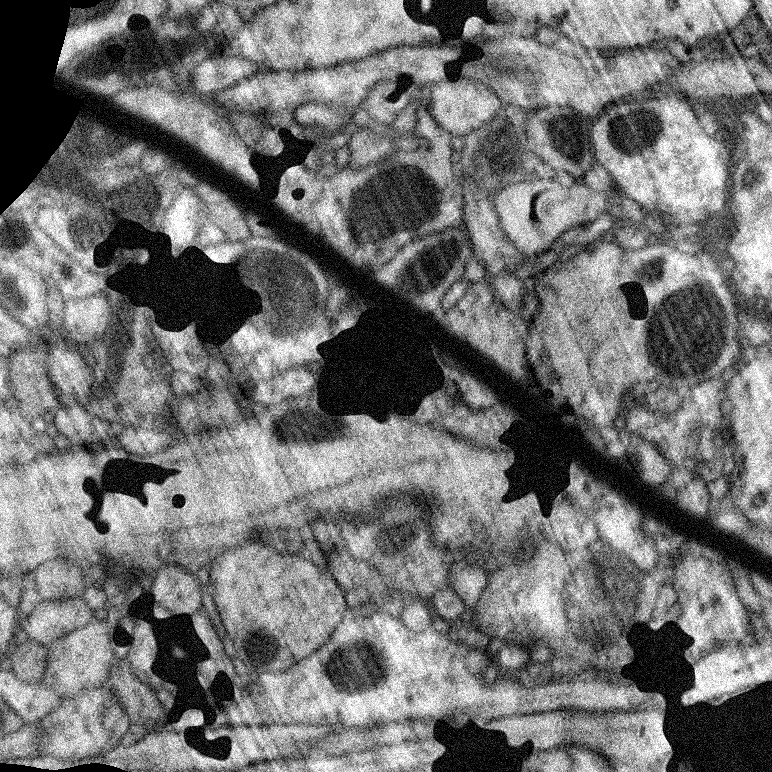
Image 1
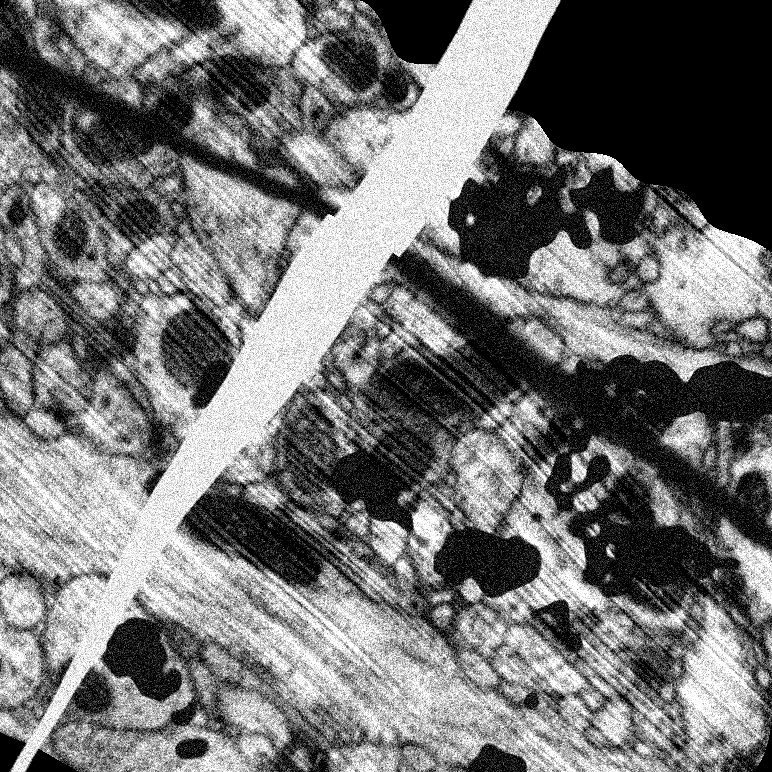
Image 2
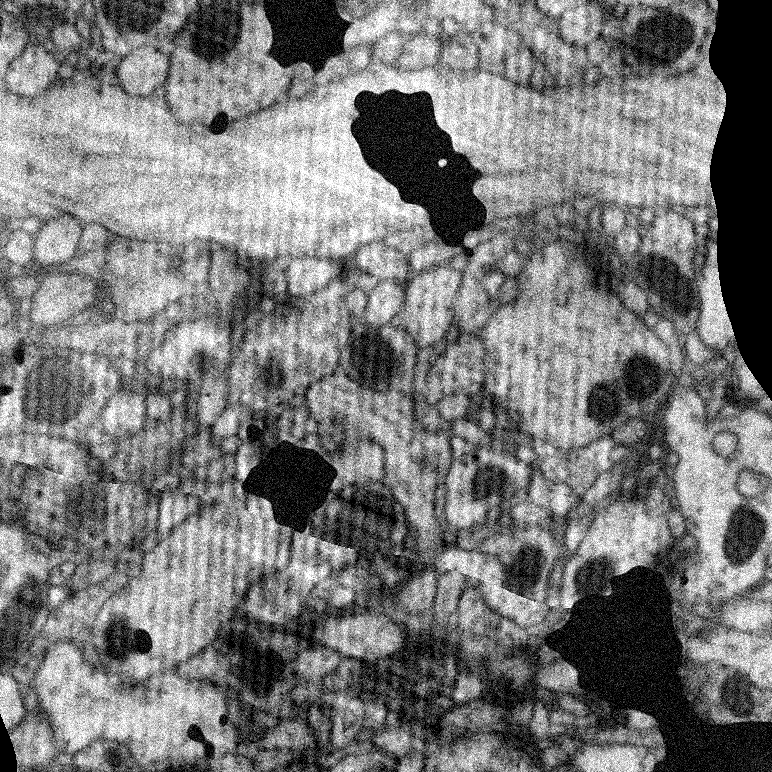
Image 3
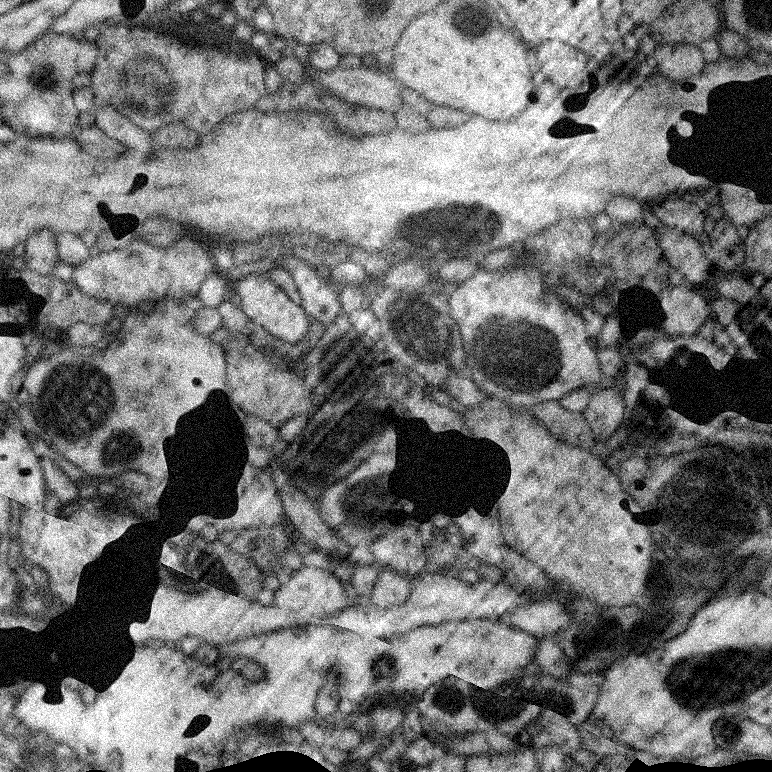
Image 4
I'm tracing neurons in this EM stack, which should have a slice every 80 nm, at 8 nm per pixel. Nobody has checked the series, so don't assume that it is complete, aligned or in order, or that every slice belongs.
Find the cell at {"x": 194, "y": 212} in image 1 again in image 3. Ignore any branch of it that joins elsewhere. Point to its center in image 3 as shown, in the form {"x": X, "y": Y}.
{"x": 124, "y": 416}

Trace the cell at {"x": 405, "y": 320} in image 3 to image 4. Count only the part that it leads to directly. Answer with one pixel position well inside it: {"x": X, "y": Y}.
{"x": 264, "y": 304}

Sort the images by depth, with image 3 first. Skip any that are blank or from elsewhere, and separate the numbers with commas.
3, 2, 4, 1

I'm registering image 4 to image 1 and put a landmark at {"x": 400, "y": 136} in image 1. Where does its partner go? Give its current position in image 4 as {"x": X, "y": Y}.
{"x": 376, "y": 562}

